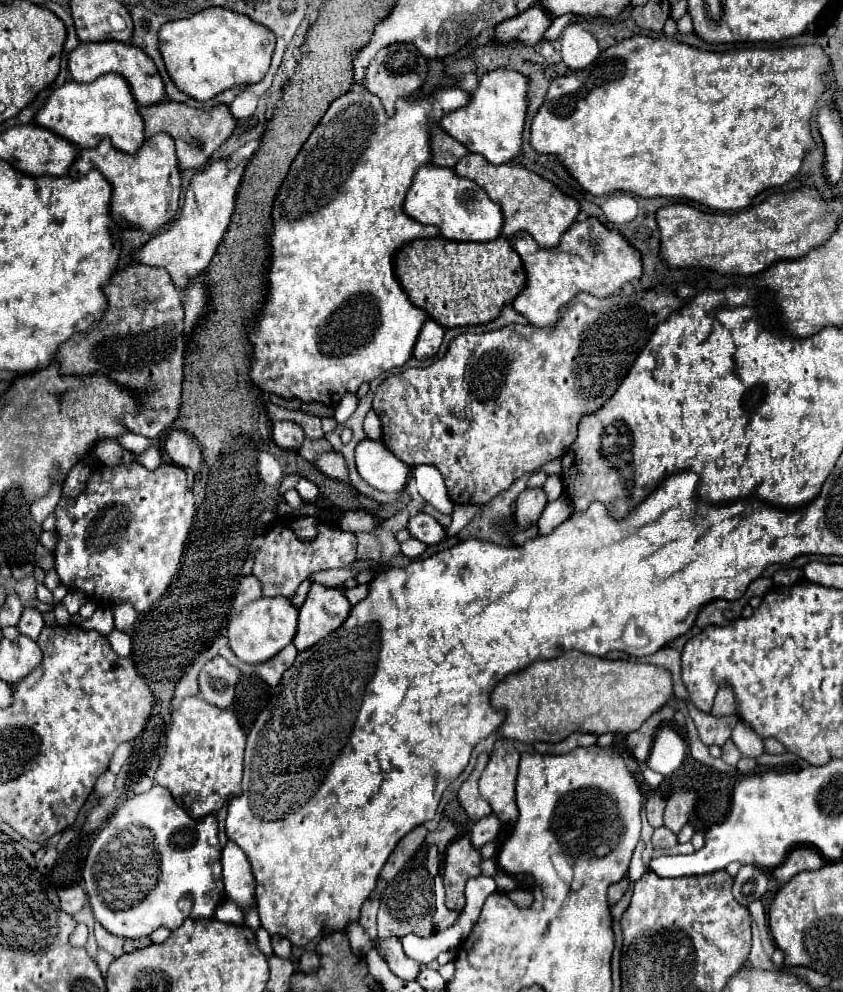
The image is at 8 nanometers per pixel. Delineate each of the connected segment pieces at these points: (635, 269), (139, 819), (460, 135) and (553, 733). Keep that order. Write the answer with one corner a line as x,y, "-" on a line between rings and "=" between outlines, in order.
596,217
576,221
552,249
540,247
534,237
524,231
512,237
512,247
520,255
528,277
524,291
512,301
512,307
536,327
554,325
560,309
578,291
606,297
618,293
618,289
626,283
642,277
642,253
630,245
618,229
608,229
=
160,785
126,799
86,857
82,877
94,917
106,931
126,939
148,937
158,927
174,931
188,917
212,919
224,901
220,853
214,815
190,819
=
508,69
490,71
480,79
478,89
472,93
470,105
466,105
466,109
448,113
440,125
450,137
466,145
470,153
482,155
492,165
510,163
522,151
524,121
528,111
528,91
530,79
526,75
=
580,651
562,653
550,661
534,661
530,667
508,675
500,681
490,697
490,705
496,711
504,711
506,719
498,727
500,739
516,739
522,743
548,741
558,743
572,733
630,733
638,729
654,711
664,707
666,699
672,695
672,677
666,669
648,665
648,663
632,663
632,661
610,661
594,655
586,655

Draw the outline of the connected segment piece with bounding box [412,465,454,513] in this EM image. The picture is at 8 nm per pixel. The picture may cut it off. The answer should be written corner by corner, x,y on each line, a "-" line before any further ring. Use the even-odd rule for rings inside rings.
416,465
412,469
412,475
414,475
414,481
416,481
418,493
430,505
434,505
442,513
452,513
454,503
448,497
444,479
442,479
442,475
440,475
440,471
436,467
432,467
432,465

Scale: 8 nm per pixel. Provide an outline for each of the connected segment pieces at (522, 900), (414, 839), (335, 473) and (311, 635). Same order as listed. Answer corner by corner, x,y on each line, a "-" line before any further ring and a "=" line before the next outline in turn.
514,889
514,891
508,891
504,893
510,901
514,901
516,905
522,905
522,907
528,907
532,903
532,895
528,891
522,891
522,889
=
422,825
416,827
414,831
410,831
410,833
396,845
396,849
392,851
392,855
388,857
386,865
382,867
380,877
386,879
386,881
392,881
392,879
396,877
396,873
406,865
406,861
416,853
416,849
424,843
426,833
428,833
428,831
426,831
=
330,451
330,453
322,453
318,459
316,459
316,465
322,473
326,473
330,479
336,479
336,481
342,481
346,485
348,483
348,467
346,467
346,461
342,455
338,455
336,451
=
314,583
300,607
298,631
294,637
296,649
304,651
312,643
318,643
322,637
330,635
346,621
350,609
352,607
342,589

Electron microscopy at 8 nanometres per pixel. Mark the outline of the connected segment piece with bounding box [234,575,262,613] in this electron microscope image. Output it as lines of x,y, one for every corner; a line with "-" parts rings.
252,575
244,577
238,585
238,593
236,593
236,599
234,599
234,609
240,613
242,607
250,601
256,601
262,597
262,587
260,587
260,581

